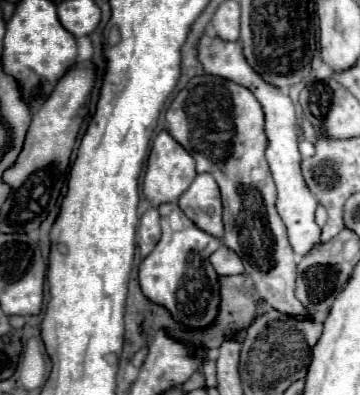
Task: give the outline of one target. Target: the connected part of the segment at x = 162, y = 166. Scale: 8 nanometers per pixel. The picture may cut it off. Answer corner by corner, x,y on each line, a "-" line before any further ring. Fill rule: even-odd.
161,131
153,139
151,153
149,153
149,159
147,159
147,171
145,171
145,177
143,177
143,195
155,207
159,207
163,203
173,203
191,185
195,175
197,173
195,173
193,157
167,131

